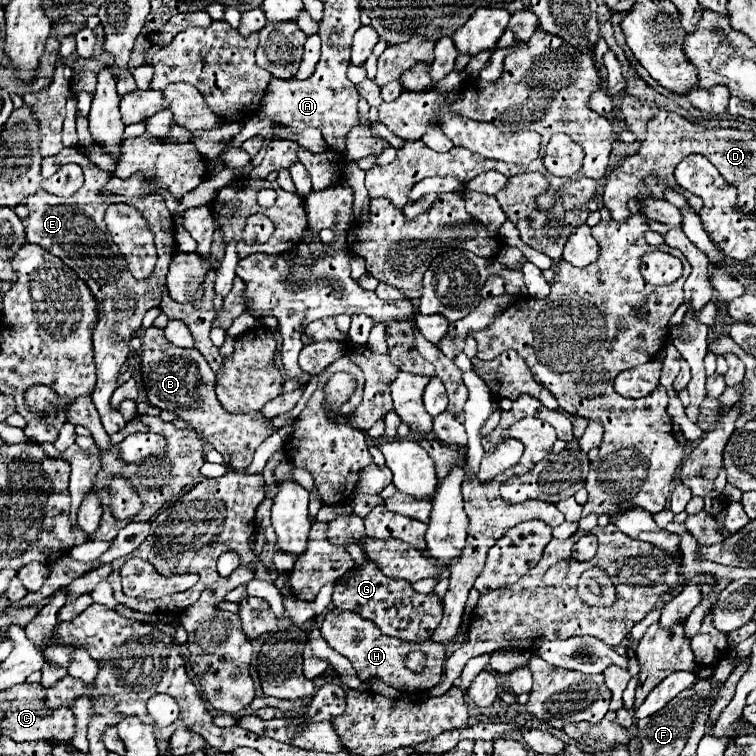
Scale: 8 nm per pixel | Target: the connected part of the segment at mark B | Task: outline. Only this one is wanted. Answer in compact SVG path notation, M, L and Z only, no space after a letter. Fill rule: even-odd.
M148 327L142 337L142 357L140 357L142 381L148 393L148 401L158 409L172 409L176 417L192 425L192 429L206 439L218 453L224 455L224 465L228 469L242 469L252 463L256 447L274 433L258 411L246 415L228 413L216 397L216 375L208 367L206 359L198 349L174 347L162 329Z

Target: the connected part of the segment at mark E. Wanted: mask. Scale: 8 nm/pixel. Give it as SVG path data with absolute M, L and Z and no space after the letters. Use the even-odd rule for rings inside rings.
M64 147L60 153L44 158L41 168L55 168L56 170L58 166L71 162L80 165L84 175L86 175L86 183L70 197L56 197L56 195L46 193L44 189L30 195L26 199L30 213L24 219L24 229L26 229L28 241L42 245L50 253L58 255L68 267L72 267L80 275L80 279L84 279L88 283L96 301L100 303L100 319L98 319L98 325L94 327L94 361L96 361L98 381L96 381L96 387L94 387L90 397L92 397L96 411L100 413L100 419L102 419L106 433L112 435L112 433L120 431L126 425L126 421L120 415L120 411L110 405L110 397L112 397L112 391L118 387L120 369L126 363L126 357L130 355L128 341L142 327L144 313L148 309L160 305L162 283L166 279L168 265L170 265L172 255L174 255L172 249L176 247L174 221L172 221L170 211L166 209L162 195L152 193L152 195L146 195L142 199L124 199L122 195L104 195L102 189L108 183L110 173L96 167L78 147ZM110 203L132 203L134 207L138 207L144 213L144 217L148 219L148 225L156 235L154 243L156 243L156 249L158 249L160 271L154 271L144 281L138 281L130 275L130 271L126 269L126 265L122 261L118 247L112 243L112 237L106 231L106 223L102 223L104 211Z

